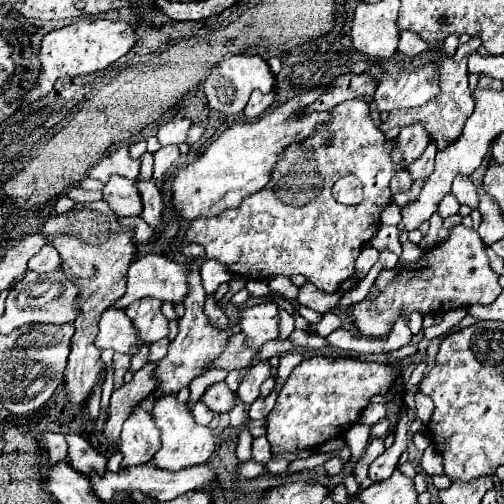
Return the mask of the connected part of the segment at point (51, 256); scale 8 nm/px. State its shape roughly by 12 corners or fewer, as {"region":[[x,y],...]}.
{"region":[[44,245],[28,261],[28,271],[60,269],[60,253]]}

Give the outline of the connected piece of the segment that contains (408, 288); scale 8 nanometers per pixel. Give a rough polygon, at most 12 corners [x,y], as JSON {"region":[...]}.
{"region":[[454,225],[428,263],[382,269],[346,309],[362,337],[502,291],[486,245]]}

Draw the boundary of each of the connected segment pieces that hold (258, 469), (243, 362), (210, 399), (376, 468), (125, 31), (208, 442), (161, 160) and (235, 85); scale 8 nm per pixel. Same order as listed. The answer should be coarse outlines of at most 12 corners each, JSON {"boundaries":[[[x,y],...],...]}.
{"boundaries":[[[242,463],[238,473],[242,479],[258,477],[264,471],[262,463]],[[234,333],[226,349],[212,361],[216,369],[244,369],[258,351],[244,347],[244,335]],[[226,381],[208,387],[200,401],[222,413],[234,405]],[[400,413],[394,443],[368,469],[372,481],[388,479],[408,443],[406,413]],[[78,21],[44,35],[36,101],[62,75],[94,73],[136,43],[126,21]],[[176,395],[156,397],[162,433],[156,467],[180,471],[208,461],[212,429],[198,425]],[[166,145],[154,153],[154,179],[158,187],[172,169],[180,151]],[[232,55],[204,81],[210,109],[240,113],[276,85],[258,55]]]}

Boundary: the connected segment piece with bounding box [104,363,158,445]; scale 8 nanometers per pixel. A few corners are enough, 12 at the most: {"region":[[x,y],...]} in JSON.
{"region":[[146,363],[110,397],[104,437],[114,445],[134,403],[154,391],[156,365]]}

